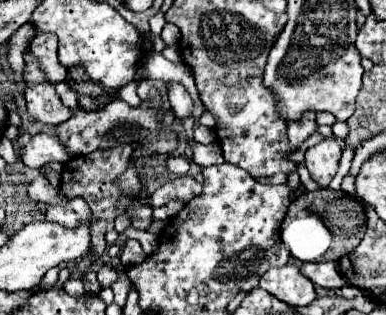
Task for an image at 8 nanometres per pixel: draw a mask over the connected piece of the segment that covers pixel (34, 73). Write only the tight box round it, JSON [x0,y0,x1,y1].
[24,53,46,85]

